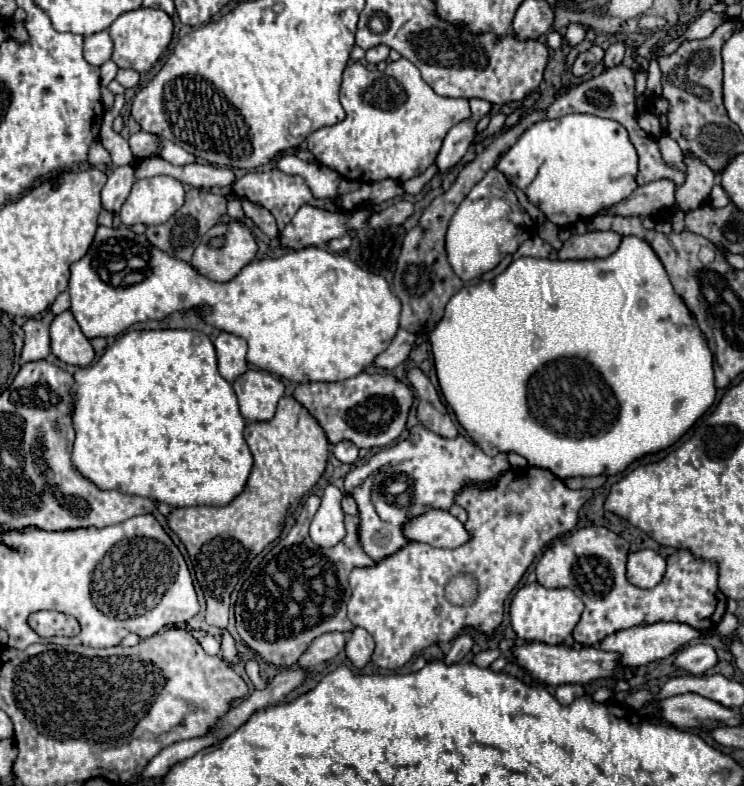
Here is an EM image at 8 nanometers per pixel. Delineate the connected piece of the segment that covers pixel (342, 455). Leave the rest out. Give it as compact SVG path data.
M338 442L332 452L344 464L354 464L358 460L358 448L352 442Z

